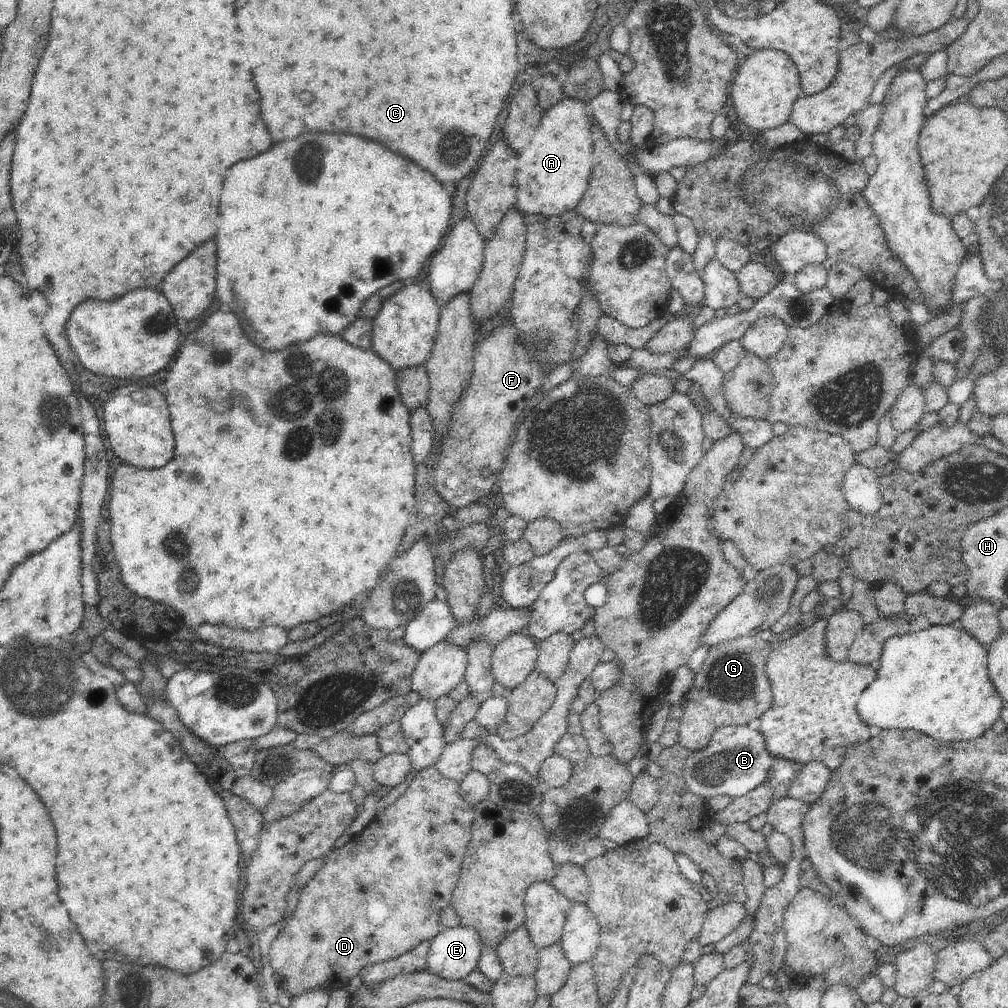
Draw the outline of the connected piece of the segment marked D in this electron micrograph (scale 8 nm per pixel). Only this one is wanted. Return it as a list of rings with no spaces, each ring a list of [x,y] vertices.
[[[435,766],[421,770],[413,777],[410,786],[398,797],[398,800],[378,812],[365,829],[356,834],[345,848],[332,852],[322,868],[304,885],[296,908],[291,914],[291,919],[274,939],[269,952],[269,964],[273,971],[282,978],[279,986],[288,990],[292,999],[312,989],[325,989],[330,992],[340,990],[346,986],[350,978],[358,976],[364,967],[401,957],[419,947],[423,942],[431,942],[442,931],[441,912],[451,904],[453,890],[460,876],[463,856],[470,842],[472,823],[475,819],[473,806],[462,798],[458,789],[459,782],[446,778],[441,772],[438,772]]]

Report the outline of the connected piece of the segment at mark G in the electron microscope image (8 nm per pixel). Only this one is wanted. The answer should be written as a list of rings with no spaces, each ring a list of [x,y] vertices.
[[[754,635],[737,638],[708,650],[692,686],[682,699],[684,714],[678,721],[680,745],[692,753],[704,750],[718,729],[748,725],[770,708],[773,694],[765,666],[774,646]]]

